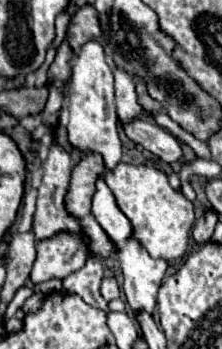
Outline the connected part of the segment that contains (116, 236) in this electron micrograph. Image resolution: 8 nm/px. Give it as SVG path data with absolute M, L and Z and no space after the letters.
M99 176L97 178L97 190L91 198L91 214L95 216L97 224L105 230L107 238L111 240L113 244L113 250L115 250L115 256L121 264L121 272L125 276L125 284L123 284L123 292L127 296L127 304L133 312L133 316L137 316L139 312L149 312L153 314L153 308L157 304L157 290L161 286L161 280L165 276L165 270L169 266L167 260L155 260L147 254L147 250L141 246L141 242L135 238L133 234L133 226L131 226L131 220L121 212L121 208L117 206L115 202L115 196L113 192L109 190L109 186L105 184L105 178Z

